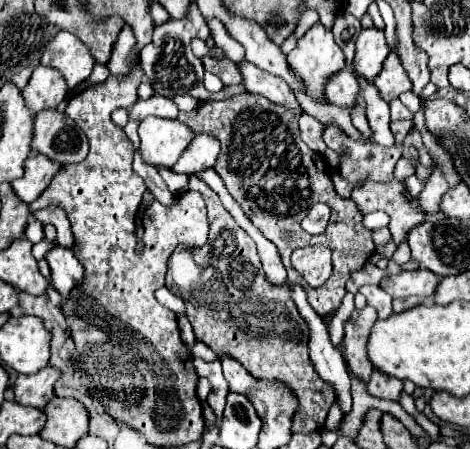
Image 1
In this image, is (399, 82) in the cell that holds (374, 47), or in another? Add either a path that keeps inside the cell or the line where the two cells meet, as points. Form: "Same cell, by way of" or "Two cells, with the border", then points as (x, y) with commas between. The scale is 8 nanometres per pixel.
Two cells, with the border (373, 82), (378, 73), (383, 69), (386, 57), (392, 52)

